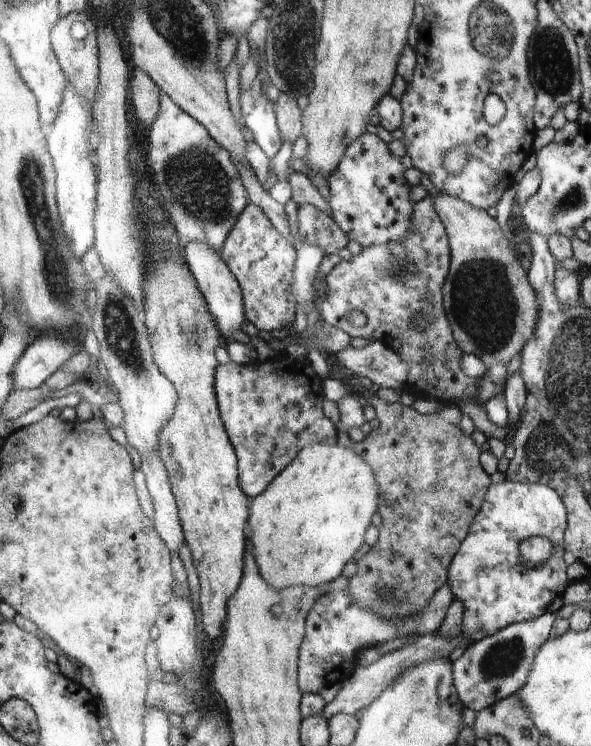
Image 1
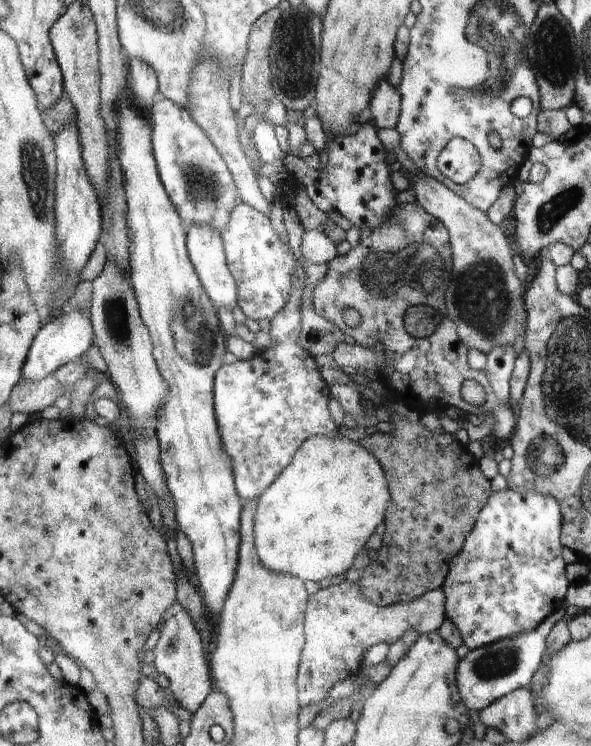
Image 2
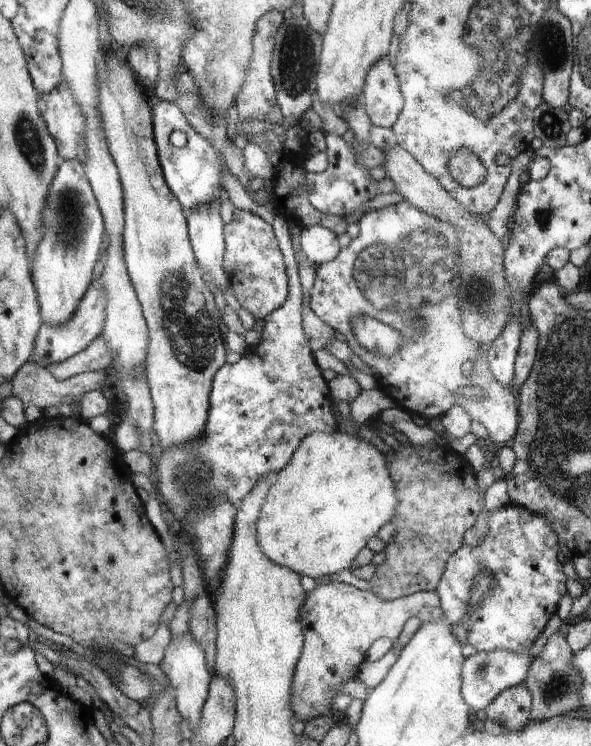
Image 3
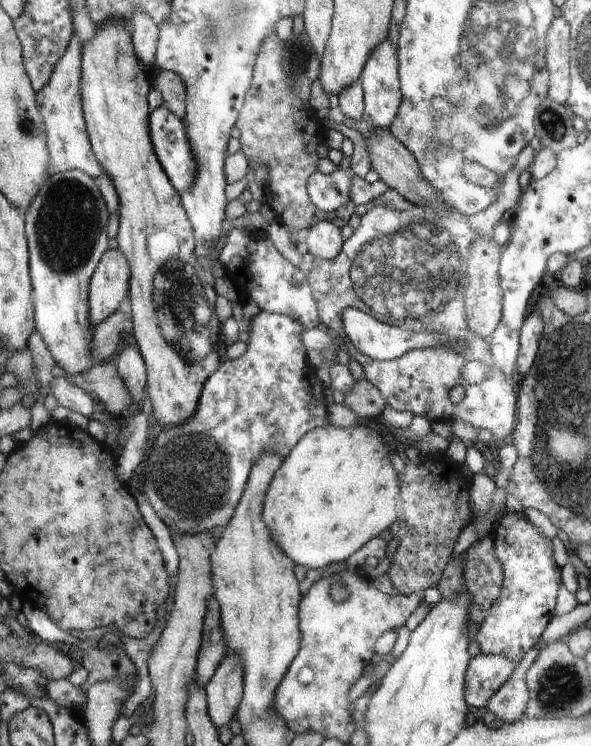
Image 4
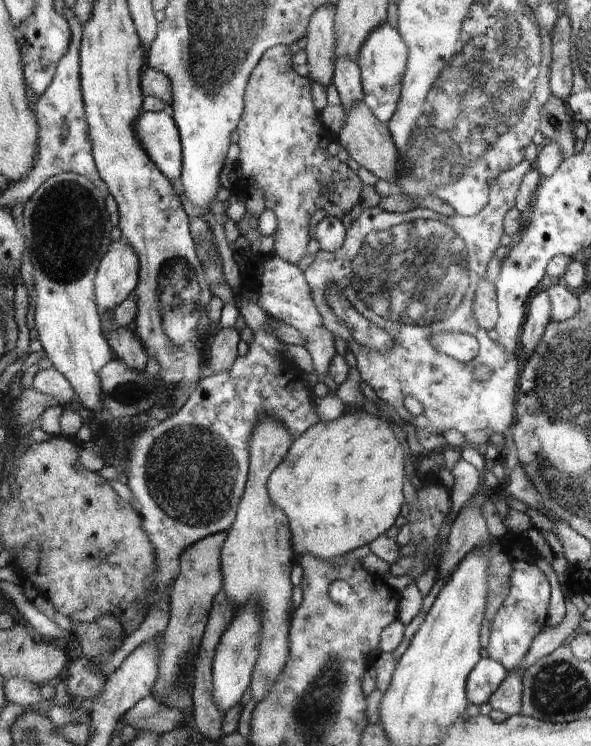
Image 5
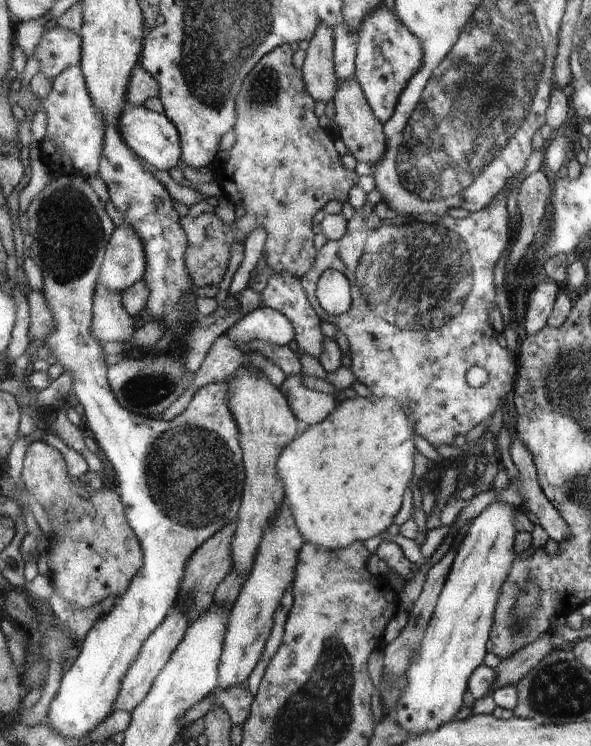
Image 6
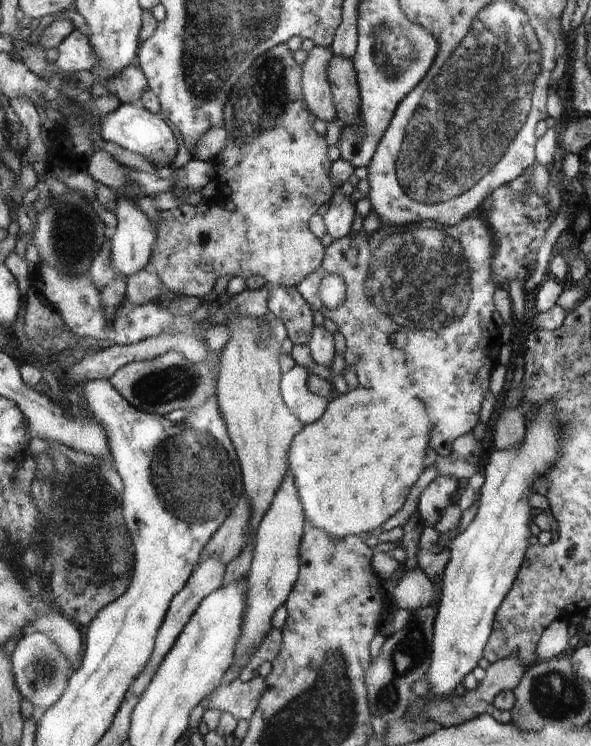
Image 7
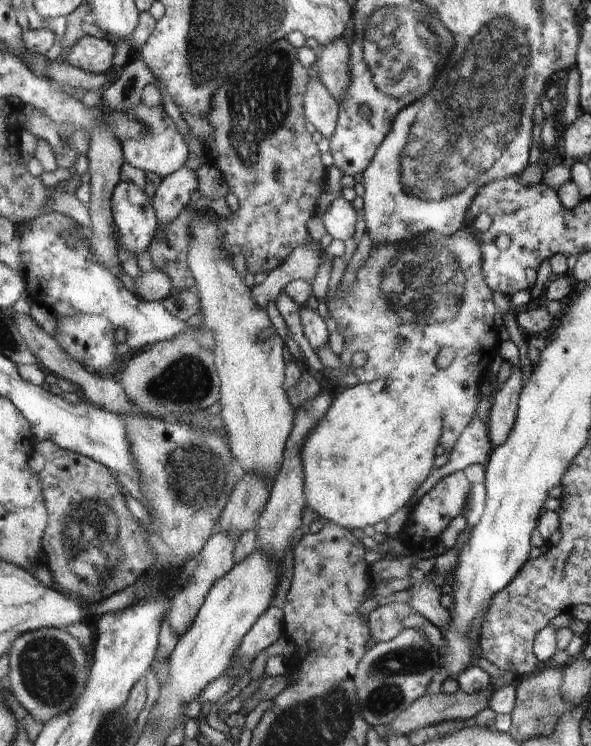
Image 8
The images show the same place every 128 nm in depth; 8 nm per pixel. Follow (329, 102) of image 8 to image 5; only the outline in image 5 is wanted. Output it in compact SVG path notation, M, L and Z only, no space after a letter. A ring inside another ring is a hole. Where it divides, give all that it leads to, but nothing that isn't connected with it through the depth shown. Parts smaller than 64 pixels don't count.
M335 4L320 7L307 27L308 46L305 52L309 63L309 79L324 87L334 83L335 73Z

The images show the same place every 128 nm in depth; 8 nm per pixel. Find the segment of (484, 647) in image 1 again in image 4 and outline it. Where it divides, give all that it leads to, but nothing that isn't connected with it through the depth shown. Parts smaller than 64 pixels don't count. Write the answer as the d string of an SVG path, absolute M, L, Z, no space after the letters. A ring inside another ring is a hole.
M499 655L474 656L468 667L466 682L467 704L474 708L484 708L490 697L510 680L512 672L516 670L517 662Z

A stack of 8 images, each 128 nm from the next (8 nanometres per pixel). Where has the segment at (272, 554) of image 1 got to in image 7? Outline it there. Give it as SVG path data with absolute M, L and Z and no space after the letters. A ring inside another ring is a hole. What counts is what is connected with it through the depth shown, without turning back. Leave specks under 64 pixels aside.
M402 385L396 387L396 392L380 393L377 389L358 386L345 394L335 393L324 414L316 422L303 425L287 456L310 526L344 538L348 534L371 534L374 528L384 524L402 508L406 492L426 468L424 454L426 442L431 442L431 432L432 420L426 404Z

